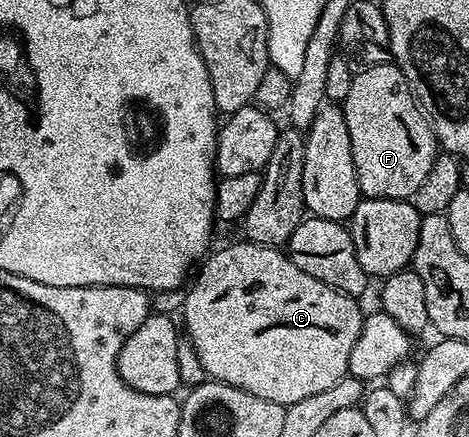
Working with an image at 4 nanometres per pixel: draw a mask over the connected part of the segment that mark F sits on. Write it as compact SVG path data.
M395 62L365 67L357 70L352 76L350 93L342 101L346 129L350 129L350 149L354 149L354 169L358 173L358 185L361 196L370 199L406 199L426 181L426 173L430 173L430 165L434 165L438 154L436 132L428 116L424 114L416 101L416 96L408 88L402 69Z

